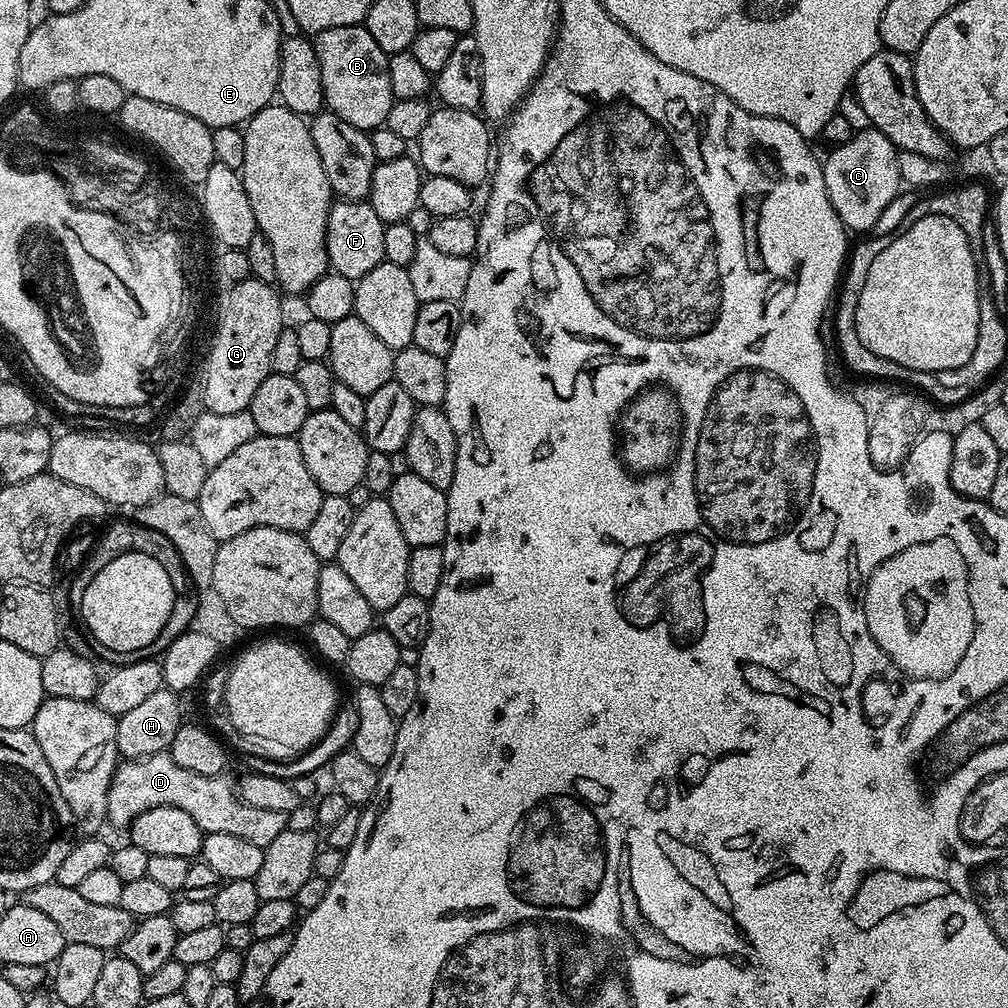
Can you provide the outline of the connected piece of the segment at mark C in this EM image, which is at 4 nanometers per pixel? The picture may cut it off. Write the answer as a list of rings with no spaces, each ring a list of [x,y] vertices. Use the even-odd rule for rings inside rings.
[[[864,126],[845,144],[835,145],[828,157],[823,157],[826,194],[849,233],[868,234],[884,216],[892,199],[902,189],[899,174],[900,152],[877,128]]]

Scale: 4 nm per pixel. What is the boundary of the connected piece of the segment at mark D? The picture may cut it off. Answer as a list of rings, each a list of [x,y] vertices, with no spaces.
[[[170,754],[128,758],[120,763],[115,765],[112,772],[106,815],[107,823],[112,823],[116,828],[127,829],[136,821],[138,814],[151,808],[174,806],[178,810],[186,810],[186,814],[190,814],[190,818],[198,822],[201,832],[205,834],[235,834],[236,837],[246,838],[246,842],[254,842],[254,846],[264,849],[288,826],[285,813],[260,810],[245,804],[233,782],[231,784],[227,780],[227,775],[196,774],[194,770],[188,770],[174,762]]]

